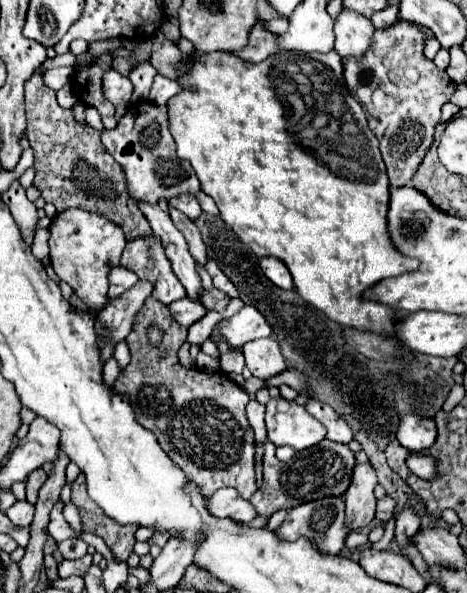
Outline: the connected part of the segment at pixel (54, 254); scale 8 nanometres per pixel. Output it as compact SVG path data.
M79 208L57 214L51 226L49 226L51 230L49 256L55 274L61 280L65 280L73 288L73 292L81 298L81 302L87 304L87 308L93 310L97 316L101 308L105 308L105 304L109 302L107 276L115 266L119 266L121 252L125 248L123 230L117 224L109 224L109 220L103 220L101 216L93 216L93 212L85 212Z

